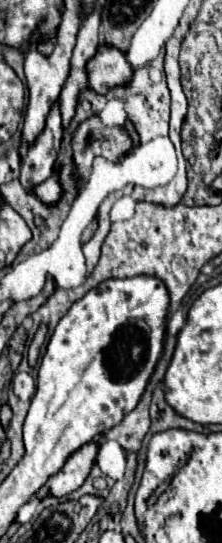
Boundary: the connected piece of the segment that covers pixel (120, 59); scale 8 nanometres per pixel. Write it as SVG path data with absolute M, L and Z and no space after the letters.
M100 46L98 54L88 60L88 84L94 92L106 94L110 88L126 86L132 76L132 66L128 64L126 56L112 48L112 46Z

